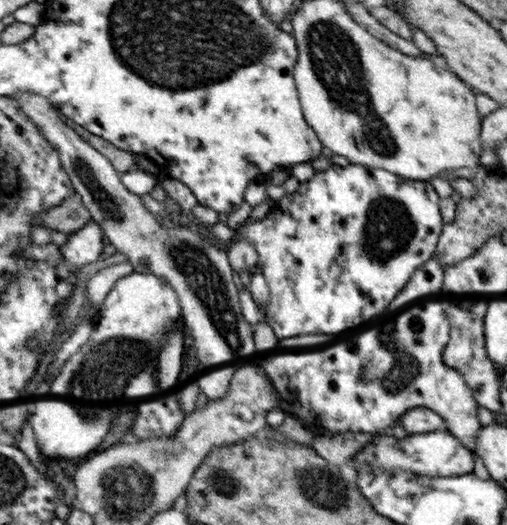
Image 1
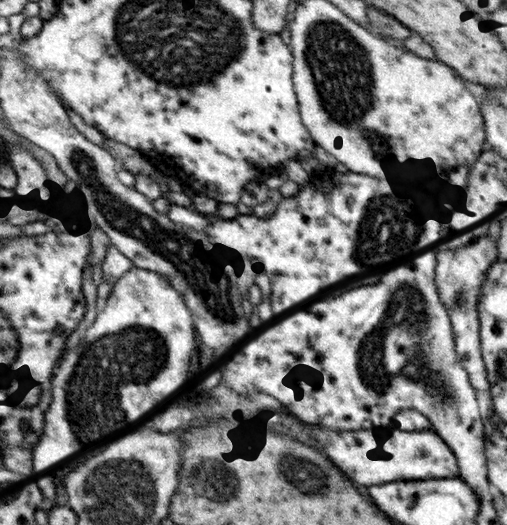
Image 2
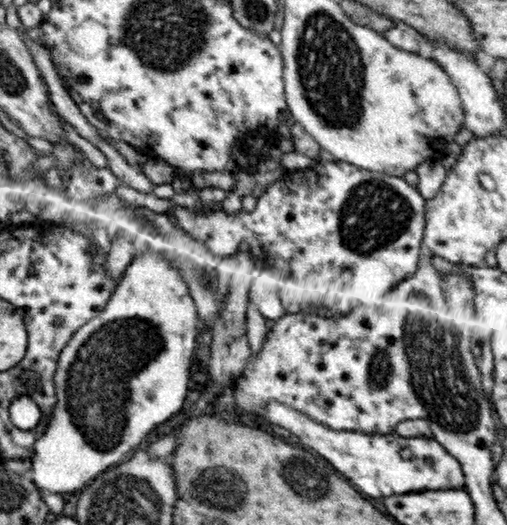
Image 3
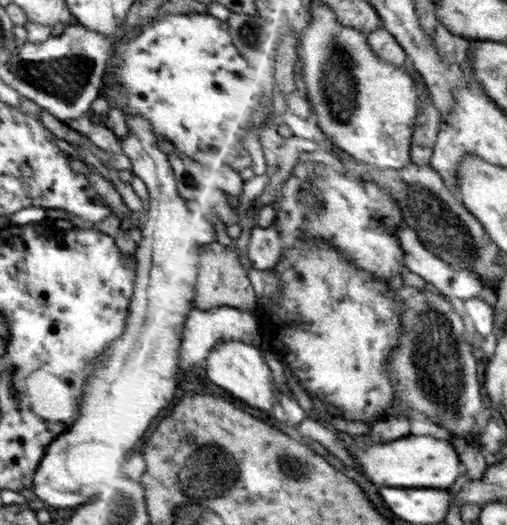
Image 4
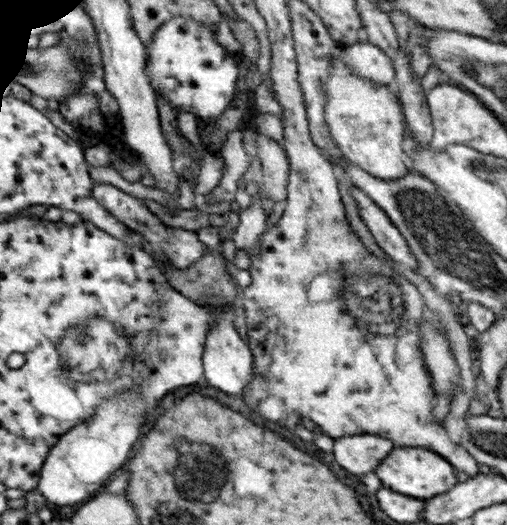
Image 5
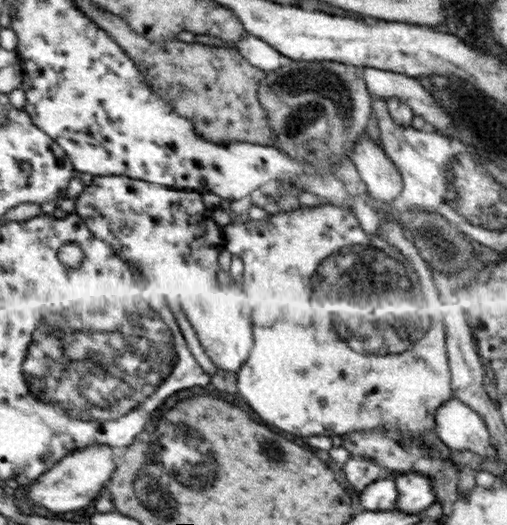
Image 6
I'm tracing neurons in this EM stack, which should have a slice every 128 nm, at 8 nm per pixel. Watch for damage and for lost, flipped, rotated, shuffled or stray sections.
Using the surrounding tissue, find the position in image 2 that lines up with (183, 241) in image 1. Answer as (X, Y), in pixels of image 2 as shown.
(185, 239)

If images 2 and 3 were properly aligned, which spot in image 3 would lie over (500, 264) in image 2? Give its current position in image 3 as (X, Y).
(502, 273)

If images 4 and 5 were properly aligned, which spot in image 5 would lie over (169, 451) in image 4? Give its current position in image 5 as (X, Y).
(167, 456)

